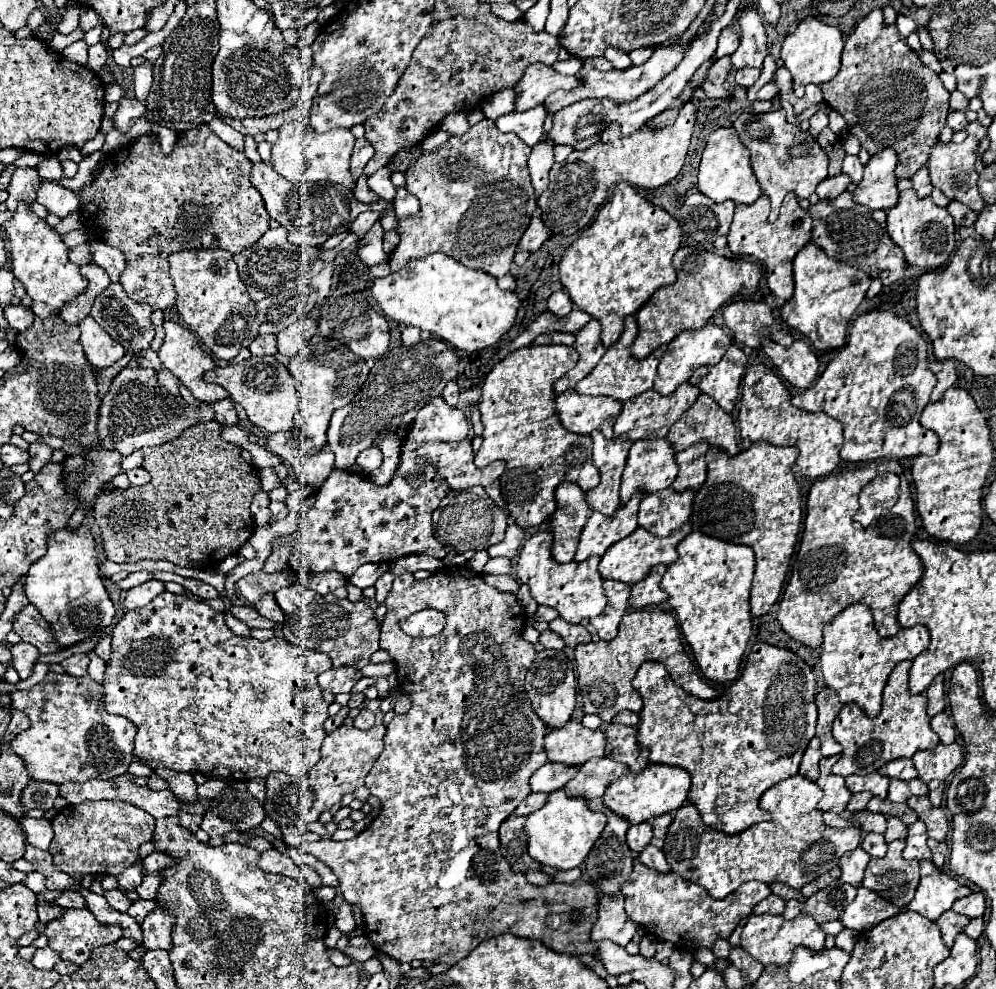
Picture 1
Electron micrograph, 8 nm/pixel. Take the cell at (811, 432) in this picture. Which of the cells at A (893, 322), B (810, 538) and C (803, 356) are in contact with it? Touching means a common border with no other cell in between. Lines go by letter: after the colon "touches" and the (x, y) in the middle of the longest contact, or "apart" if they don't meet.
A: touches (828, 416)
B: touches (824, 477)
C: touches (779, 375)

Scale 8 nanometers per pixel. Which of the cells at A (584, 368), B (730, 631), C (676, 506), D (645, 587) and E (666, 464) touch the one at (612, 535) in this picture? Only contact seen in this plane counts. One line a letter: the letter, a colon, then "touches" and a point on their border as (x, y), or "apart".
A: apart
B: apart
C: touches (638, 511)
D: apart
E: touches (631, 496)

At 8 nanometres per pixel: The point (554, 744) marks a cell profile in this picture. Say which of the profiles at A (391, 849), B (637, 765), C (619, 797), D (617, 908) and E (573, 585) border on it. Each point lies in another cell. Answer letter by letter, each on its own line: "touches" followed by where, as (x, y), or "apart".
A: touches (544, 747)
B: touches (605, 744)
C: apart
D: apart
E: apart

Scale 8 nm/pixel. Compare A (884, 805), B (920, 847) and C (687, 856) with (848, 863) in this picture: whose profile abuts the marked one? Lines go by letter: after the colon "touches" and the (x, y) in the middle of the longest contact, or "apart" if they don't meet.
A: apart
B: apart
C: touches (845, 854)

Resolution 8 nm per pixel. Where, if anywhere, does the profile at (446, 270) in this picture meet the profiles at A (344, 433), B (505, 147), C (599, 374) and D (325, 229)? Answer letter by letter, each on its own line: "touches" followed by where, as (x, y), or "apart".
A: touches (444, 341)
B: touches (452, 258)
C: apart
D: apart

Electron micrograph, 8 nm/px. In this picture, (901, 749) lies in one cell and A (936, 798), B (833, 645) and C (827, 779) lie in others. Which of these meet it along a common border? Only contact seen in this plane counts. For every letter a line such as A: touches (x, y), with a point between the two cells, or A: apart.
A: apart
B: touches (881, 696)
C: touches (838, 774)

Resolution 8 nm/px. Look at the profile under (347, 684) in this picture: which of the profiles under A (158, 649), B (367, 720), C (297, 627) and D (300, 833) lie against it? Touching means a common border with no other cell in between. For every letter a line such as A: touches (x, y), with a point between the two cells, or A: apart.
A: touches (318, 677)
B: apart
C: touches (348, 665)
D: apart

